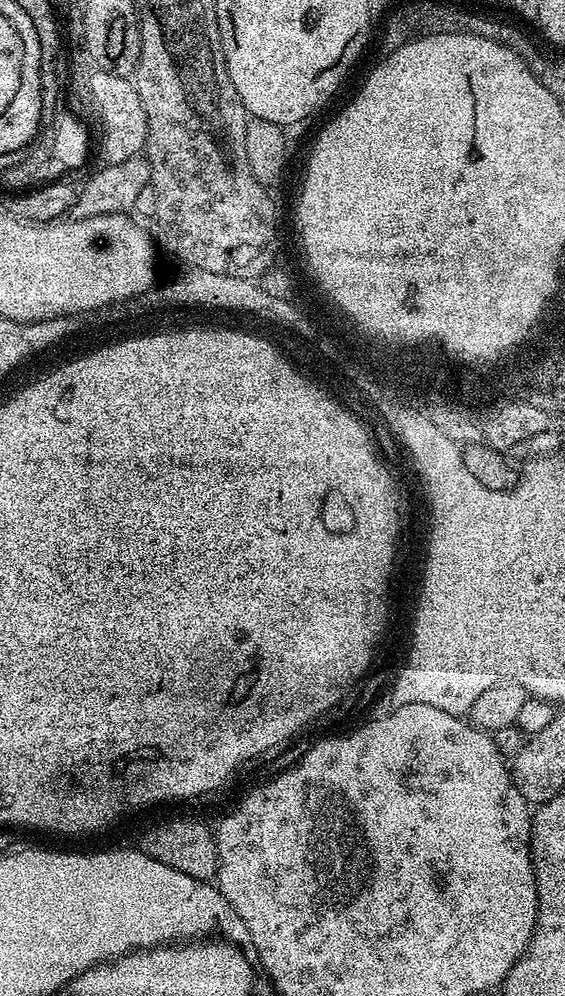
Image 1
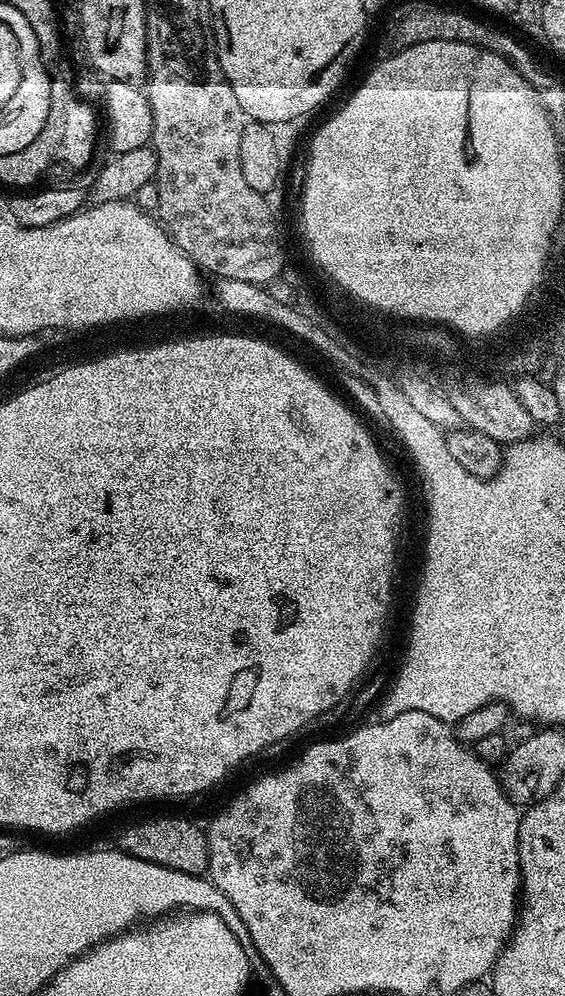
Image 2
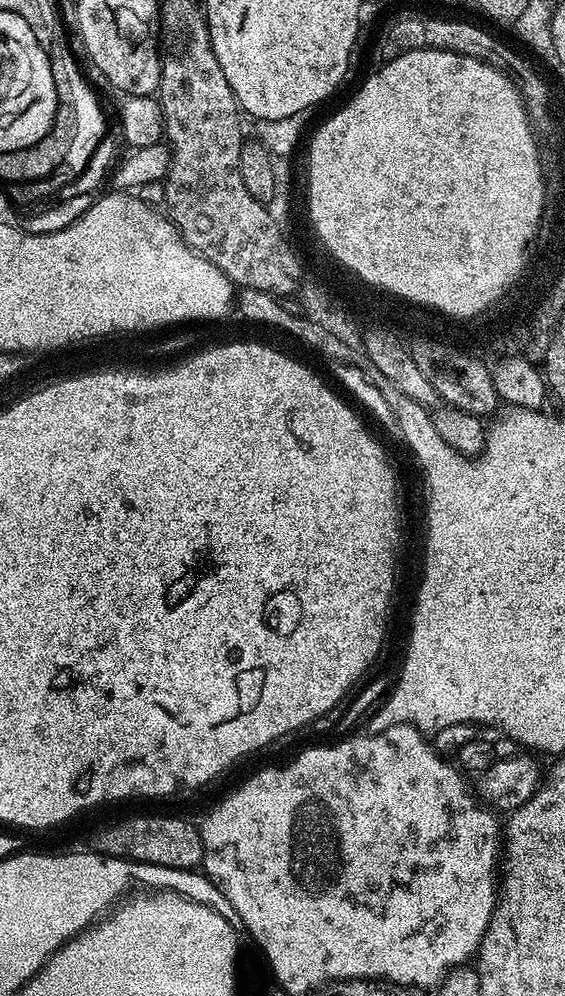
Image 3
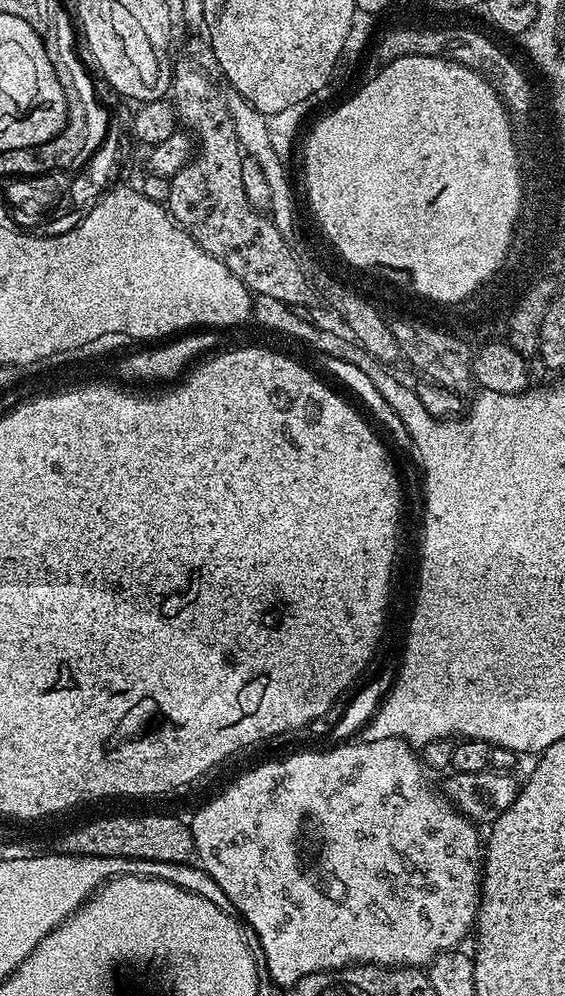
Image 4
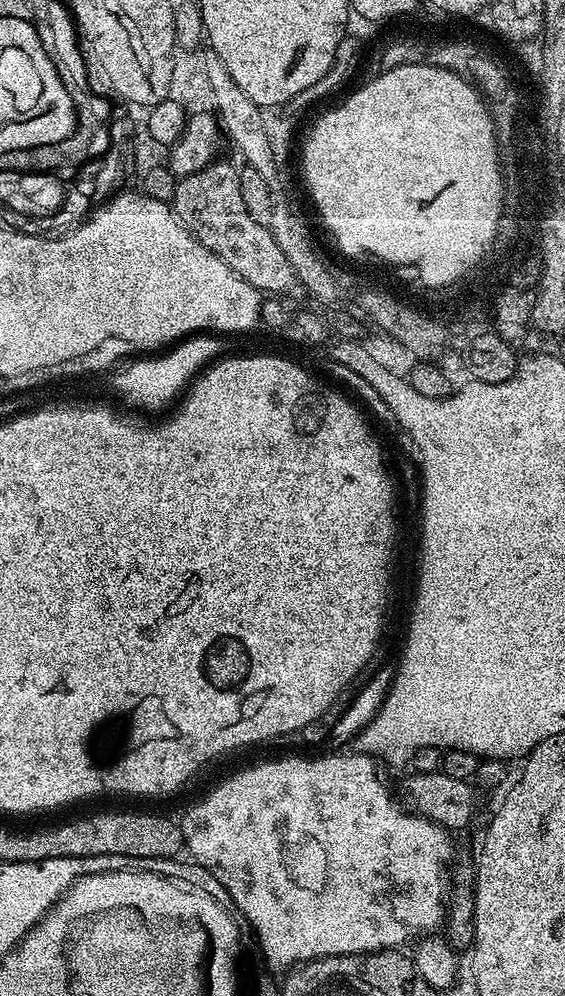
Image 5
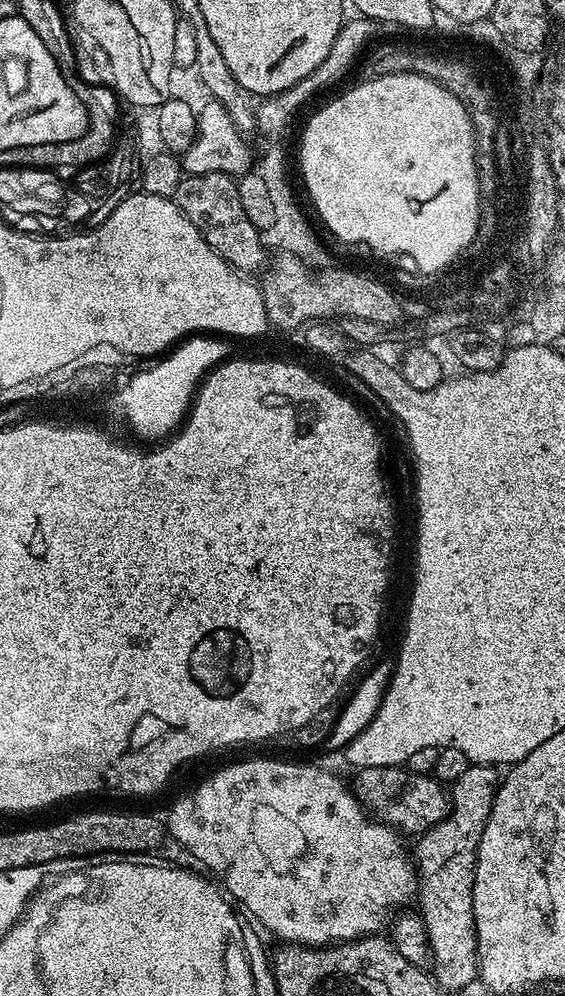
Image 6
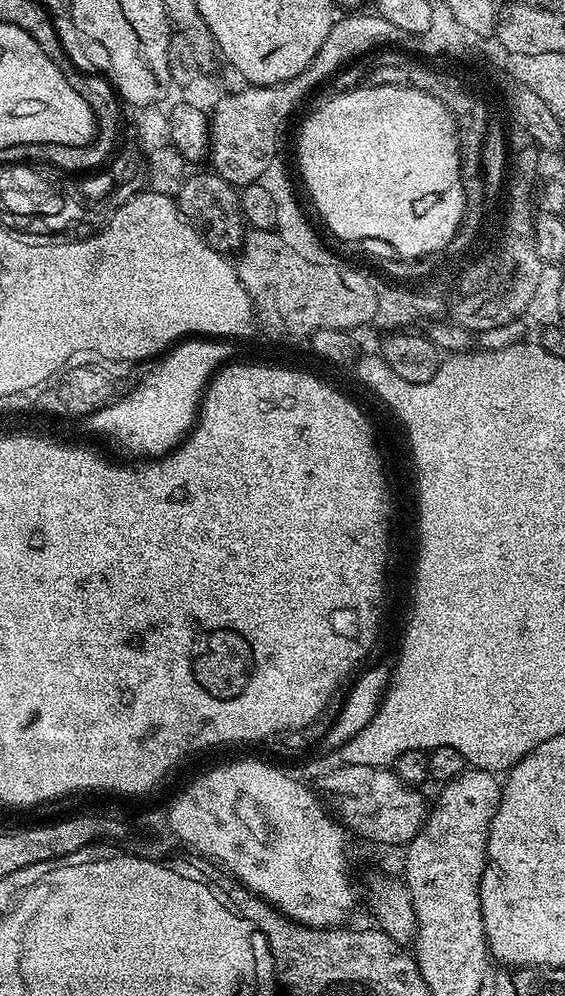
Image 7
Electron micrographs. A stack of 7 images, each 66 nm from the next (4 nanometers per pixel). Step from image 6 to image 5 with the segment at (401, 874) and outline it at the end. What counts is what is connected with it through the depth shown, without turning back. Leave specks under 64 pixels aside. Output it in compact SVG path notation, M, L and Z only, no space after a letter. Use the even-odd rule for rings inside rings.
M355 754L356 756L288 756L285 760L268 760L265 764L256 764L253 768L244 768L241 772L236 772L233 776L228 776L221 782L217 788L212 788L197 804L192 804L185 814L184 820L179 821L180 829L184 835L184 848L189 852L191 859L197 864L201 864L206 870L210 870L210 874L214 874L214 878L218 878L218 882L222 882L222 886L226 886L226 894L232 908L242 910L242 914L246 918L246 922L250 922L250 926L254 926L256 931L255 939L258 941L259 951L263 953L263 959L266 964L272 968L284 968L283 970L291 970L297 964L307 964L309 960L321 960L322 958L330 958L331 956L362 956L366 952L387 952L389 950L400 950L405 946L404 943L415 941L417 938L423 938L429 934L435 933L436 928L445 923L446 905L450 900L450 884L448 888L448 863L452 860L452 840L449 829L444 828L441 824L435 824L433 820L427 820L424 816L419 816L417 812L404 808L398 801L392 797L392 792L388 789L388 784L384 781L384 776L380 773L381 765L375 756L366 756L363 754Z

